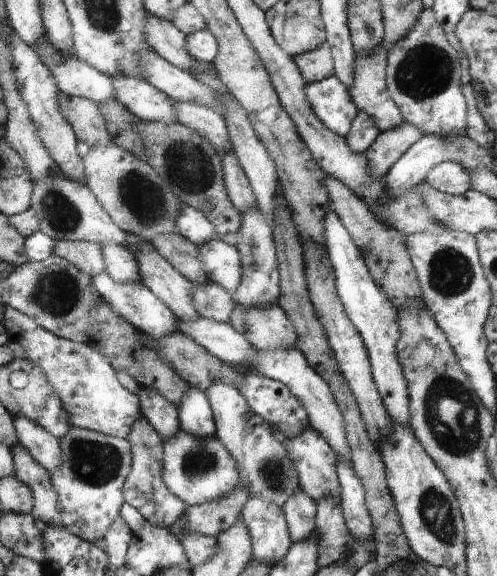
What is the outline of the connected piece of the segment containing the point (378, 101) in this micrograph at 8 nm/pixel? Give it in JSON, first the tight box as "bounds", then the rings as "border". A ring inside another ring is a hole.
{"bounds":[351,45,403,132],"border":[[[380,45],[377,52],[373,54],[356,54],[355,66],[353,66],[353,82],[351,82],[351,98],[355,106],[361,112],[367,112],[375,120],[380,132],[393,130],[403,124],[402,113],[390,96],[389,87],[386,83],[386,51],[385,46]]]}

